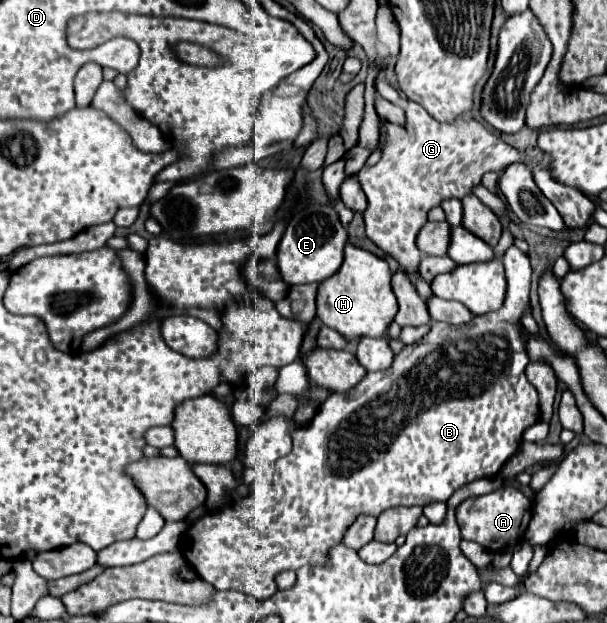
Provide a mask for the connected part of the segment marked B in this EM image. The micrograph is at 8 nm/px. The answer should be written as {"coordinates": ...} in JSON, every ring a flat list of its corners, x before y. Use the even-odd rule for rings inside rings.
{"coordinates":[[509,246,505,250,501,262,505,264,505,274,507,274,507,298,503,302,503,308,499,308,497,312,475,316,469,324,453,326,453,324,435,322,433,328,439,328,439,330,435,330,433,334,429,334,427,338,421,338,419,342,415,342,411,346,405,346,395,356,395,362,391,368,381,370,381,372,369,372,353,390,349,390,345,394,327,396,307,426,291,430,293,450,285,458,277,460,275,476,273,476,273,490,269,492,269,496,259,496,259,498,247,496,233,506,227,506,219,512,209,512,205,516,201,516,197,522,193,522,185,530,179,550,185,556,187,564,197,572,199,578,203,578,209,584,215,584,217,590,239,590,239,592,245,592,257,600,267,600,269,596,273,596,277,592,275,576,279,572,297,570,303,564,323,564,327,550,341,542,343,532,355,520,355,516,361,516,361,514,379,516,383,510,395,508,395,506,427,506,431,502,445,502,451,498,451,492,459,490,463,484,469,484,471,480,491,478,491,476,499,474,503,464,519,450,525,428,529,428,531,424,535,424,539,420,537,390,533,388,533,384,525,376,525,366,529,364,529,356,527,356,527,340,523,340,523,336,527,336,527,332,521,324,521,316,525,312,531,312,531,302,529,302,531,266,529,266,527,254,521,252,517,246]]}

